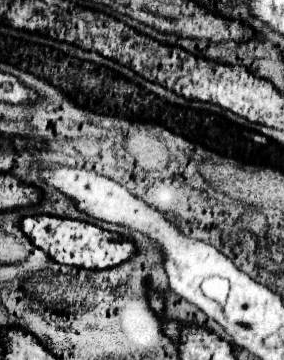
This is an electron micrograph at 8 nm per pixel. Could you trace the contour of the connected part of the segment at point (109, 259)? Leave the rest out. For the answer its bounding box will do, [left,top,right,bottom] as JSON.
[18,214,136,270]

